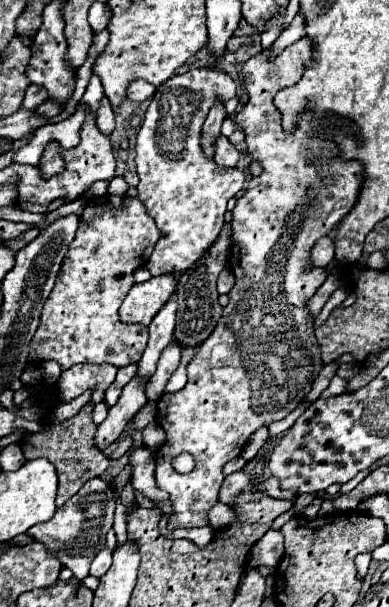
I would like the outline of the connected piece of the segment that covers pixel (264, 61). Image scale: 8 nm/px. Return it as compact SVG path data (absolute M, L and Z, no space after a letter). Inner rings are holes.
M309 38L297 40L273 60L269 58L269 52L271 50L263 50L243 64L249 102L235 116L237 126L247 134L245 144L251 158L259 160L263 166L263 174L249 182L247 192L233 208L229 266L235 274L235 286L229 292L229 304L223 308L223 316L217 322L213 334L197 348L195 356L187 364L187 386L175 394L163 394L157 402L157 422L163 426L167 438L165 444L155 452L155 480L157 488L171 494L169 500L173 502L175 514L169 520L169 528L195 528L207 524L207 512L217 504L217 494L225 478L221 468L229 460L241 456L243 446L255 430L269 426L275 420L283 420L289 412L293 412L309 392L315 374L319 374L323 368L321 352L315 348L315 316L307 310L307 302L325 282L327 272L323 268L309 266L309 254L315 242L327 236L353 208L363 182L361 164L343 160L337 154L337 144L329 140L335 128L355 128L353 124L343 120L331 128L325 128L327 120L317 120L307 112L301 116L293 134L285 134L281 128L281 112L273 106L273 96L279 90L293 86L295 80L303 76L305 66L311 62ZM181 452L195 456L195 468L189 474L179 474L171 466L173 458Z

